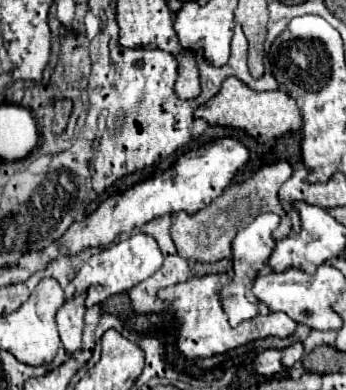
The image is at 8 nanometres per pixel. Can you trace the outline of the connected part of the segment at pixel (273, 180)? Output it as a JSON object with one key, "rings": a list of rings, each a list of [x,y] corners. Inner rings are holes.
{"rings":[[[279,161],[273,165],[261,167],[245,183],[229,185],[223,191],[223,195],[219,195],[215,201],[211,201],[211,205],[203,207],[199,213],[195,213],[195,215],[187,215],[185,211],[175,213],[169,231],[171,231],[171,239],[177,247],[179,257],[183,257],[187,261],[205,261],[205,263],[215,263],[215,261],[229,257],[231,255],[231,239],[235,237],[235,233],[239,229],[243,229],[245,225],[249,225],[259,213],[265,213],[265,211],[277,213],[281,217],[283,237],[287,237],[291,231],[291,221],[279,205],[277,191],[281,187],[281,183],[287,181],[289,177],[291,177],[291,165],[287,161]]]}

